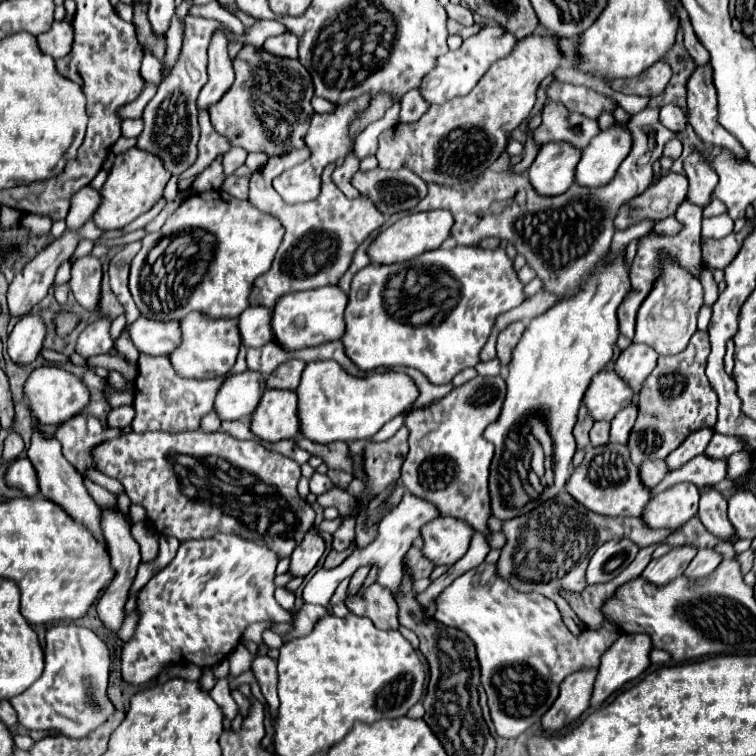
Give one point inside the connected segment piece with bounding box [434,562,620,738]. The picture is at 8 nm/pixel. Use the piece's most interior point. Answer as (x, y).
(525, 651)

